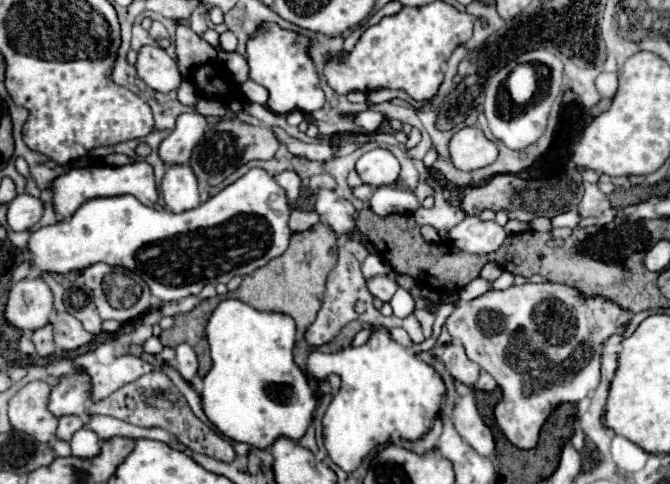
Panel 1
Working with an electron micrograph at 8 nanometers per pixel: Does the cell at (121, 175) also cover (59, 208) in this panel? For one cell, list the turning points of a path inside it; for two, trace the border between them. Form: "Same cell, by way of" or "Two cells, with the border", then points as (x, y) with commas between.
Same cell, by way of (112, 180), (85, 184)

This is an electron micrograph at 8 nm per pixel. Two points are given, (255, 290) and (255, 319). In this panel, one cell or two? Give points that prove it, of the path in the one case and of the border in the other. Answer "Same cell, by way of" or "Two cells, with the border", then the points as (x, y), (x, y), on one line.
Two cells, with the border (224, 298), (240, 300), (240, 302), (253, 306), (256, 310), (289, 314), (294, 320)

